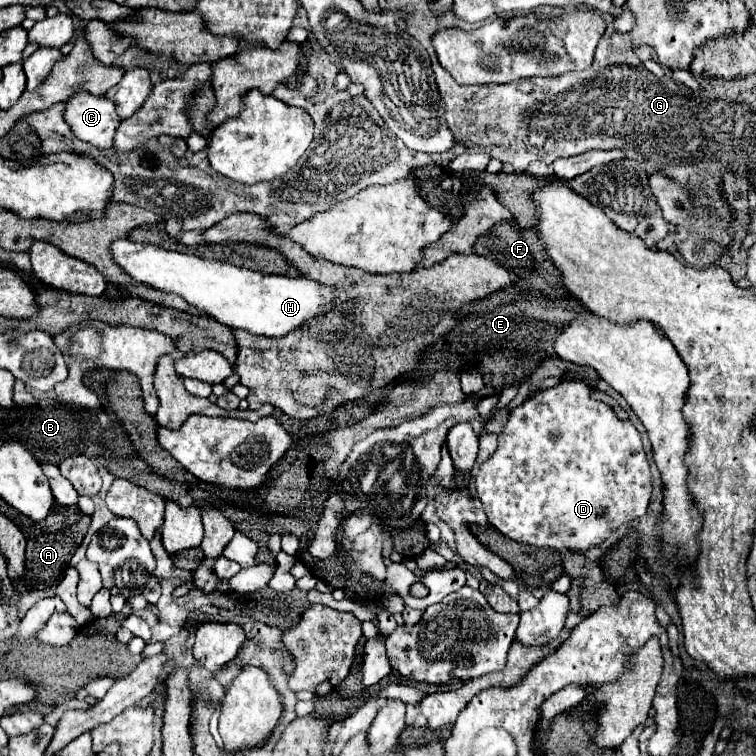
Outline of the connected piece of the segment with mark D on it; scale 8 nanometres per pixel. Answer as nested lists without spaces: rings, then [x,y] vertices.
[[[561,381],[555,387],[543,389],[537,395],[529,397],[523,405],[515,407],[511,411],[511,417],[509,417],[505,429],[499,433],[497,451],[487,461],[483,461],[479,465],[479,475],[475,479],[475,485],[477,485],[479,499],[483,503],[483,509],[487,513],[487,521],[497,531],[501,531],[505,537],[509,537],[517,543],[525,543],[525,545],[551,547],[551,549],[559,549],[559,551],[581,551],[581,553],[603,545],[621,525],[627,525],[629,521],[641,517],[647,511],[649,497],[651,497],[651,473],[649,473],[647,457],[643,453],[639,431],[631,425],[631,421],[617,419],[617,415],[613,413],[611,407],[607,407],[601,401],[591,399],[591,391],[583,381]]]

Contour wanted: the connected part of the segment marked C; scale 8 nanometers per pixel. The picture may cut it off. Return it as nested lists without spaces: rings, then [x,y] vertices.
[[[77,93],[73,101],[67,101],[65,121],[79,139],[97,145],[99,149],[111,149],[121,117],[111,99]]]

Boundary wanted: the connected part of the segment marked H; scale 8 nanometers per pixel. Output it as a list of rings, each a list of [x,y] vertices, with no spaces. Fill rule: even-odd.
[[[129,239],[113,241],[109,251],[113,261],[133,281],[157,291],[175,293],[217,323],[231,329],[245,329],[261,337],[285,337],[309,321],[323,317],[329,311],[327,305],[335,301],[335,289],[331,285],[305,277],[291,279],[281,275],[263,275],[231,263],[199,259],[197,255],[165,251],[161,247],[133,243]]]

